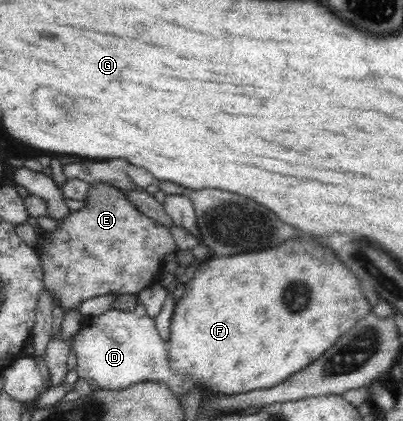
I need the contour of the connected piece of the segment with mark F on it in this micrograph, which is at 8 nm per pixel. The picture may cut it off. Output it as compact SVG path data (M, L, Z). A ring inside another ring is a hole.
M309 235L295 239L295 243L283 243L277 251L269 249L233 257L210 255L185 284L185 289L172 313L169 341L166 341L168 366L171 371L201 381L214 395L232 396L279 385L289 375L319 359L343 332L372 311L355 274Z

